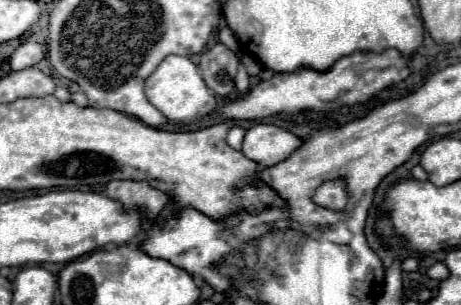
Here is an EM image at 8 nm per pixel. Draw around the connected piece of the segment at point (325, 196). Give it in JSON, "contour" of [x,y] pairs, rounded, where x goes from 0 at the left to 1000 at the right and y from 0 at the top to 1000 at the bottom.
{"contour":[[[740,587],[701,600],[701,607],[683,626],[679,659],[688,659],[688,666],[701,672],[701,679],[714,679],[714,685],[744,685],[748,666],[753,666],[748,600],[744,600]]]}

